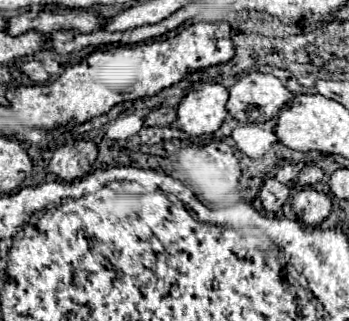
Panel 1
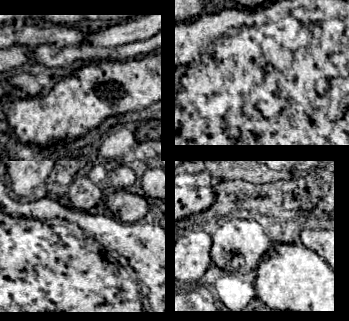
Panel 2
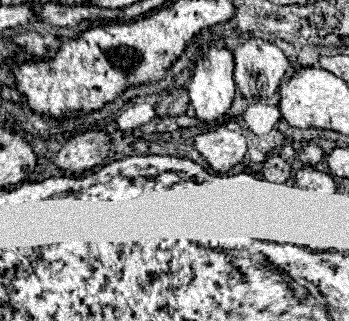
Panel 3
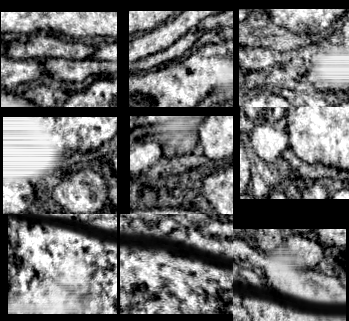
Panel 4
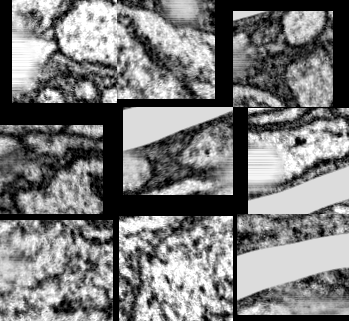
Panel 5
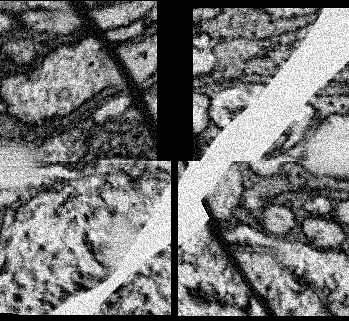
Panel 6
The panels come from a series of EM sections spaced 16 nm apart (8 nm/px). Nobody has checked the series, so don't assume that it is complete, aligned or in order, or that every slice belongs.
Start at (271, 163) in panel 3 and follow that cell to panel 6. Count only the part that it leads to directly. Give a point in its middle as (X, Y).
(280, 221)

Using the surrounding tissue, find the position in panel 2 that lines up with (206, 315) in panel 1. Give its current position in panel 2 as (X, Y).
(22, 296)

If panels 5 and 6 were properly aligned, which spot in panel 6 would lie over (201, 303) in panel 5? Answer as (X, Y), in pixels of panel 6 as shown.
(72, 267)

